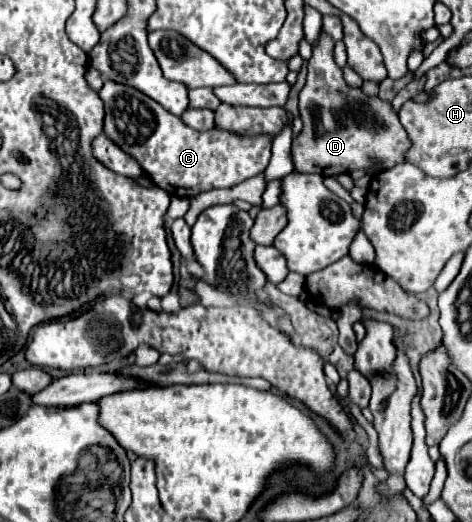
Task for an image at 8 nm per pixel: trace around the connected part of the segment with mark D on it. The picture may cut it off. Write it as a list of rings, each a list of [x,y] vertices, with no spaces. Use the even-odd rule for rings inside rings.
[[[322,30],[312,48],[306,86],[300,92],[300,116],[304,128],[292,140],[292,162],[296,172],[316,172],[328,178],[364,170],[368,176],[374,176],[384,168],[406,162],[410,138],[400,124],[392,102],[382,100],[380,96],[368,96],[362,88],[352,88],[344,80],[342,68],[334,60],[334,42],[330,42]]]

